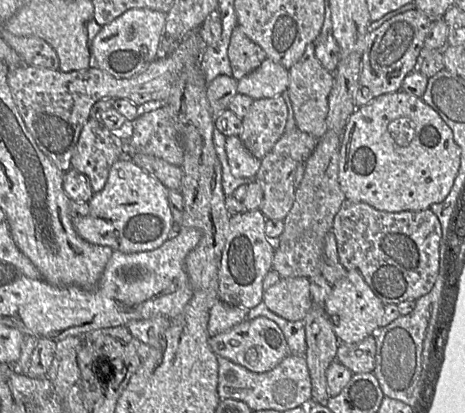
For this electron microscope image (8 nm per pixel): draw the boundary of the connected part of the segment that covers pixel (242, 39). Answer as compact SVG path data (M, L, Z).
M238 26L232 31L227 53L232 70L231 76L236 80L253 72L268 58L264 50Z

